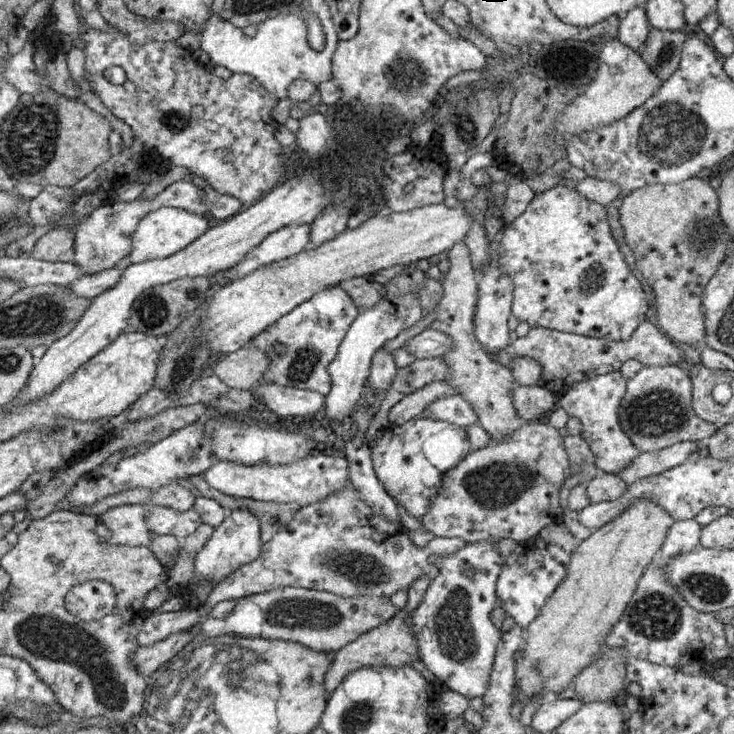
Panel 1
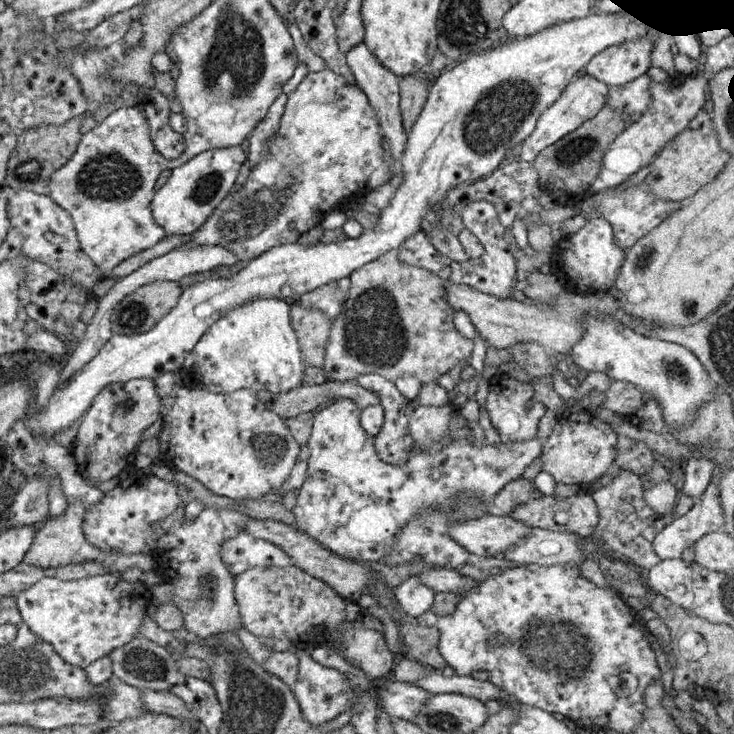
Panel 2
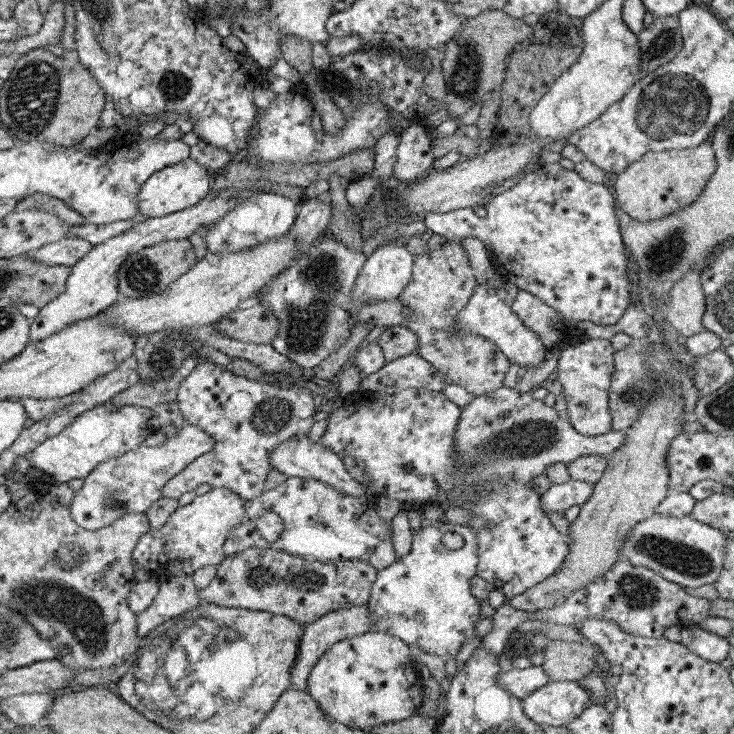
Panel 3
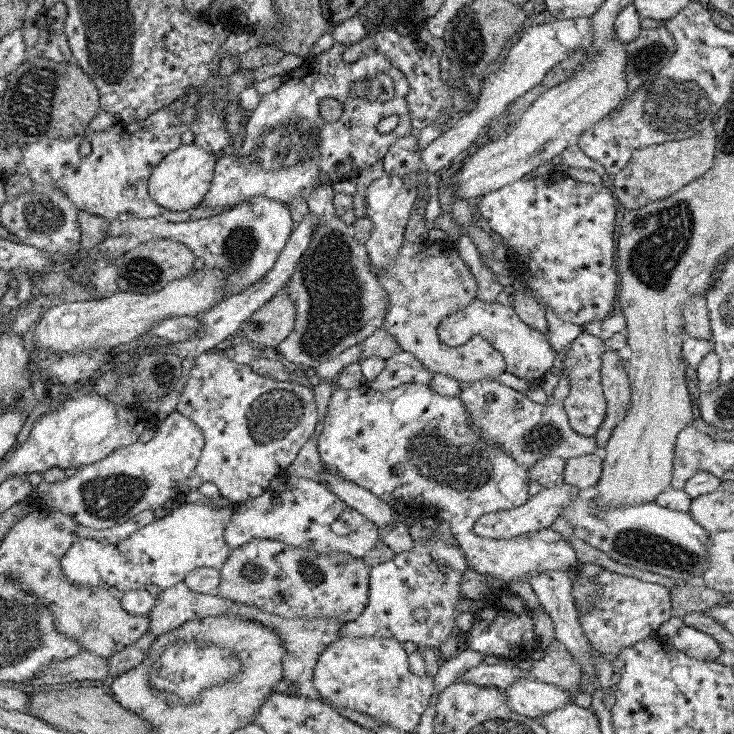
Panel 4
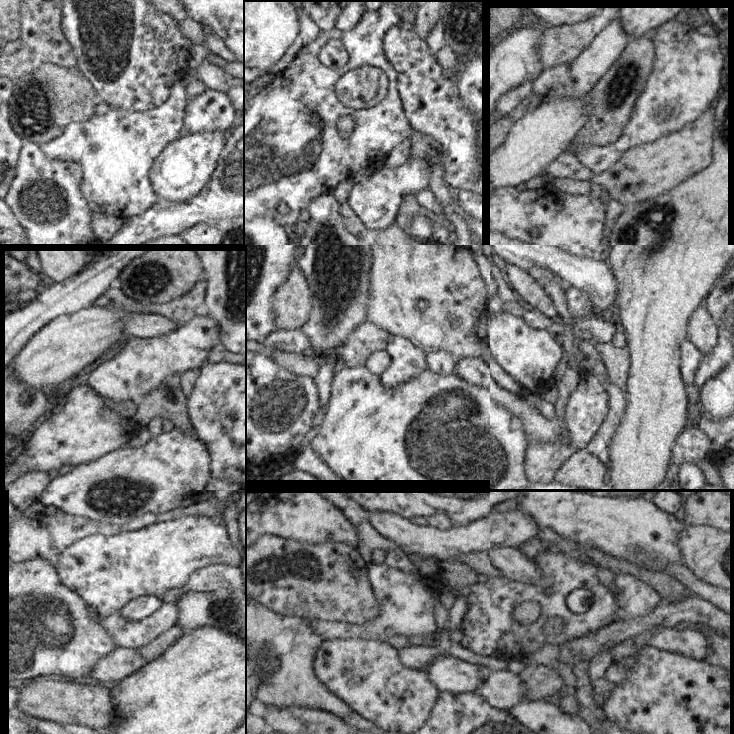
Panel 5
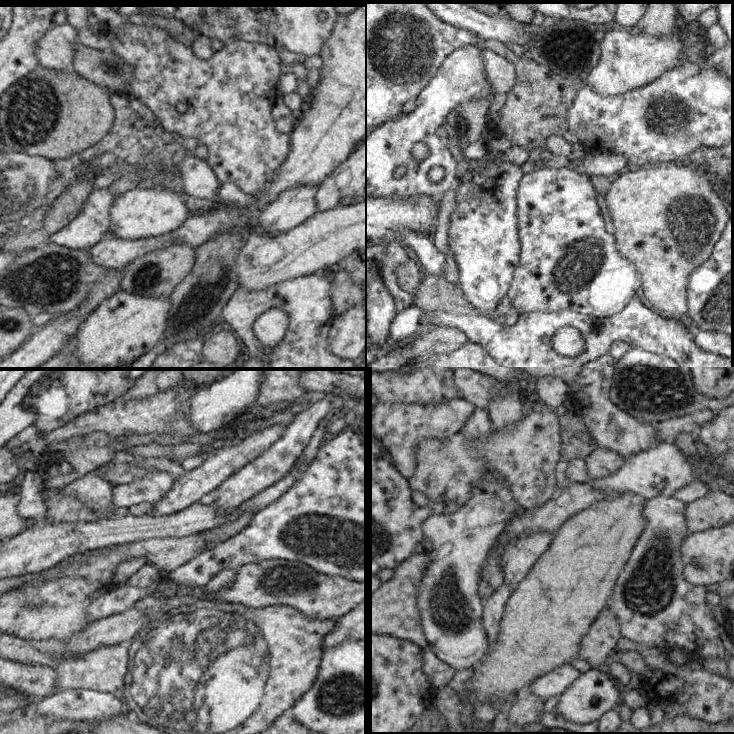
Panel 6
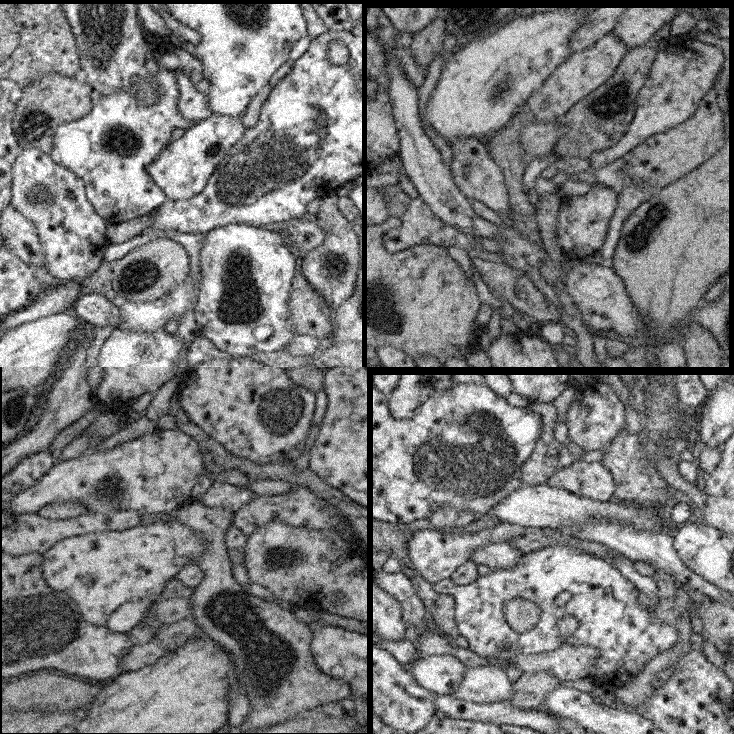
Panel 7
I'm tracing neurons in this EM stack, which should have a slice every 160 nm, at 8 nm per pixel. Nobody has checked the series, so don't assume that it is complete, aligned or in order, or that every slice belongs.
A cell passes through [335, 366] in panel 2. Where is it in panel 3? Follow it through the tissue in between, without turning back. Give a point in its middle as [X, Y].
[442, 283]

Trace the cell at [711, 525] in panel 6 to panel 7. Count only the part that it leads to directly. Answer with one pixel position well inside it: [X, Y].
[731, 515]

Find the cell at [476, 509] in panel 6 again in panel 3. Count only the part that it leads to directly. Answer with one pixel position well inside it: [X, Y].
[426, 599]

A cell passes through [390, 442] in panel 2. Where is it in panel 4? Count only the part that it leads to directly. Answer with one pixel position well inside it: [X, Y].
[403, 368]

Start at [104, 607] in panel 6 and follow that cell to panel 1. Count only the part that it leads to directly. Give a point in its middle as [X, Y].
[339, 546]

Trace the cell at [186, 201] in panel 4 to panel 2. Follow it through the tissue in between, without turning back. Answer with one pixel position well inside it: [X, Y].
[194, 190]

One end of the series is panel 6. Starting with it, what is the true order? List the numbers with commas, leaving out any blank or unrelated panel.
6, 1, 3, 4, 5, 7, 2

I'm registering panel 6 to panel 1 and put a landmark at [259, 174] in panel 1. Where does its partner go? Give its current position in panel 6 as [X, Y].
[255, 146]

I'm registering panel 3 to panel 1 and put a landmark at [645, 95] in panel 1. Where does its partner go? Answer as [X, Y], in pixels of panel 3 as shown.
[645, 71]

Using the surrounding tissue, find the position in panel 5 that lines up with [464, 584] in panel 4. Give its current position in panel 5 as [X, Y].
[466, 587]

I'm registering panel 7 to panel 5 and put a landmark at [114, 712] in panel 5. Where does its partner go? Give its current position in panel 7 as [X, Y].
[108, 710]

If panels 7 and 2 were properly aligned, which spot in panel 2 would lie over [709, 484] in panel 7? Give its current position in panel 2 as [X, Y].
[691, 517]

